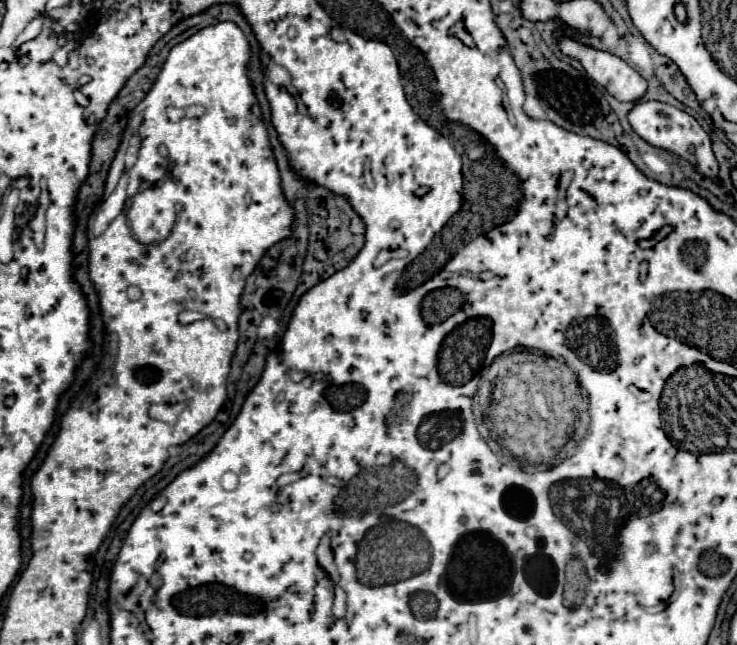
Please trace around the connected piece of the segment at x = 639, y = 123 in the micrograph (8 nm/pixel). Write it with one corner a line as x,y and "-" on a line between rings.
639,101
631,113
627,115
633,131
643,137
647,143
667,149
671,153
677,153
681,157
685,157
687,161
691,161
705,177
713,177
717,179
717,171
719,165
715,161
715,155
711,151
711,139
709,135
703,131
703,127
685,111
667,105
667,103
659,103
659,101

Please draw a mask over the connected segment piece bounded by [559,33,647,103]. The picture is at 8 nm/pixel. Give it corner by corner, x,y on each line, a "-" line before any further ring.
559,33
559,47
565,55
581,61
587,75
603,85
615,99
633,103
647,93
647,81
623,59
593,47
585,47
575,39
563,37
563,33

